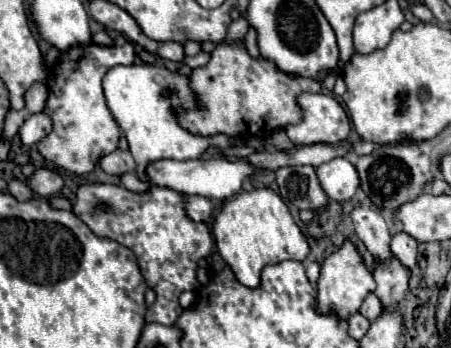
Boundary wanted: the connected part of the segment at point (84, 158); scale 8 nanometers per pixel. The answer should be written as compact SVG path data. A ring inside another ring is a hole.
M125 42L125 46L77 46L61 54L49 80L49 98L45 106L45 112L49 112L53 120L53 132L37 144L47 160L75 174L89 174L105 154L117 150L121 132L107 108L101 80L109 68L133 62L135 48L131 42Z

